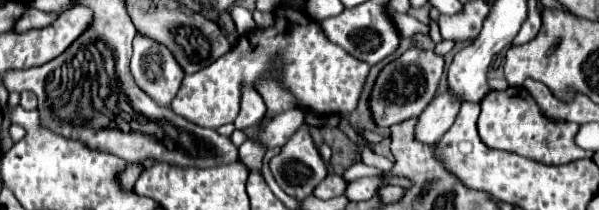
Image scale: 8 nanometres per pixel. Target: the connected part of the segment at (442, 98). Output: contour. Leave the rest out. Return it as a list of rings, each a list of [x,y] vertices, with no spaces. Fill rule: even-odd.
[[[442,91],[438,93],[430,105],[426,107],[426,111],[418,117],[418,125],[416,125],[416,137],[422,143],[436,143],[438,139],[442,139],[442,135],[452,127],[458,111],[460,111],[458,99],[454,99],[454,95],[450,95],[450,91]]]

